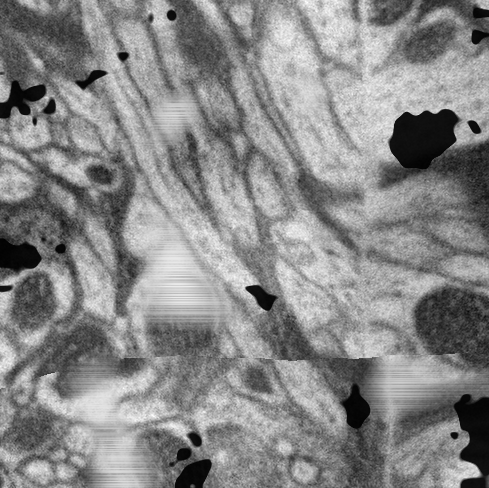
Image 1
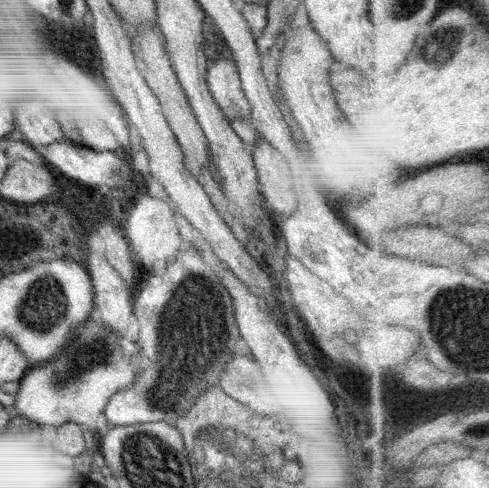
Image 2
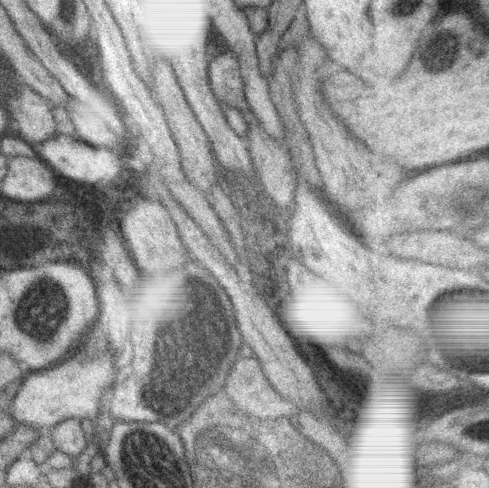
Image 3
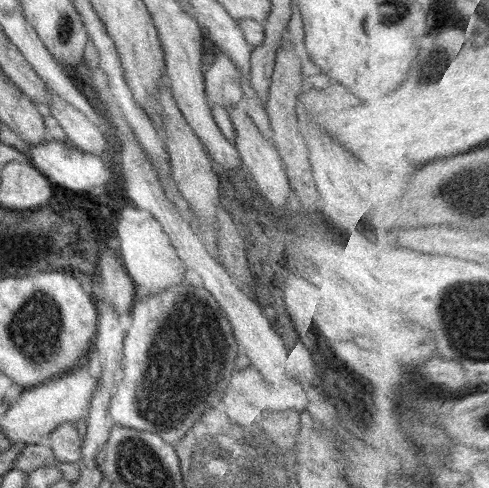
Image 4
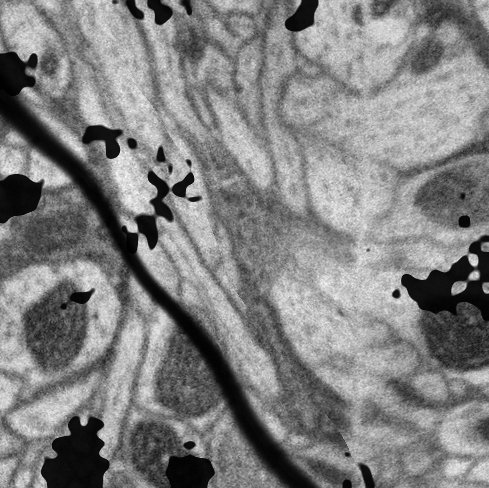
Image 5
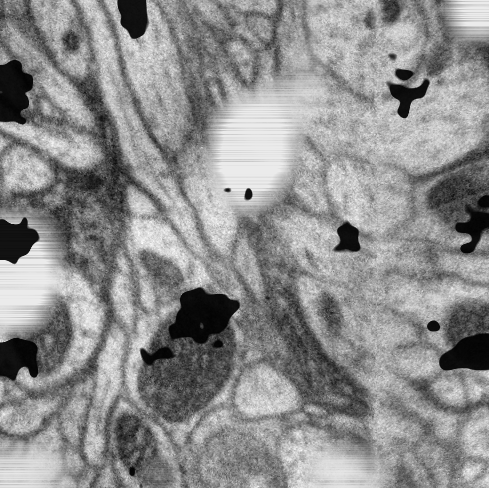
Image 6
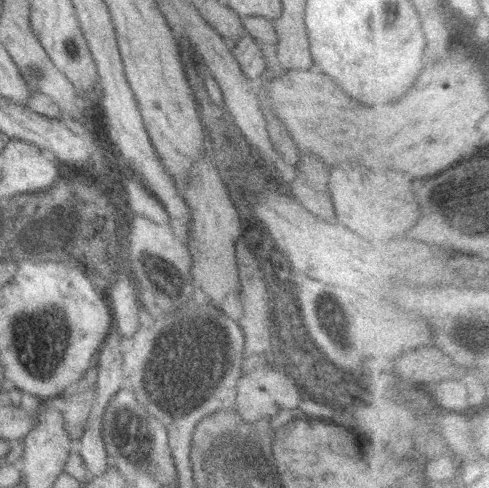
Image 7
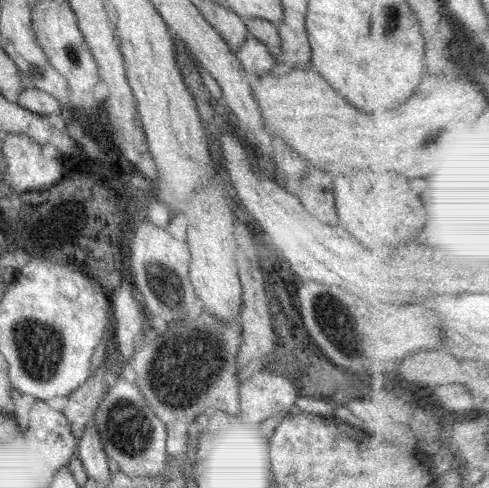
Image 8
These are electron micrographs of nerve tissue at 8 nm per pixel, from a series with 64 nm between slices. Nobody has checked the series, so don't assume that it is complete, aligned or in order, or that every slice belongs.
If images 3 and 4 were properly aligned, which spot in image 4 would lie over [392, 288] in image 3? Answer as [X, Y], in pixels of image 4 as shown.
[397, 278]

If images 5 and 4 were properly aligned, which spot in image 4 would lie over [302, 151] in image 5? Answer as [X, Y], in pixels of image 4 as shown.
[314, 159]

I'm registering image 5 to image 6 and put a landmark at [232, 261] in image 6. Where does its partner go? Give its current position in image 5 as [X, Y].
[221, 284]

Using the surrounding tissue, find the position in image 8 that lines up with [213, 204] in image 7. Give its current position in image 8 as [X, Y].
[213, 204]

